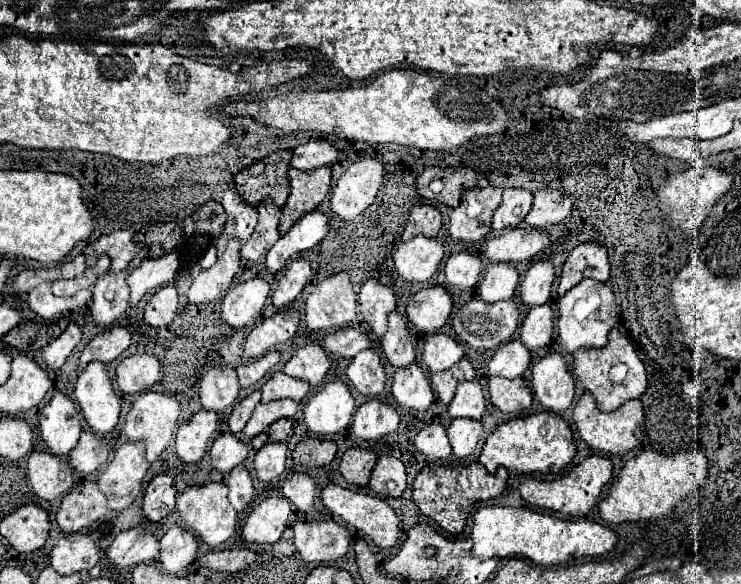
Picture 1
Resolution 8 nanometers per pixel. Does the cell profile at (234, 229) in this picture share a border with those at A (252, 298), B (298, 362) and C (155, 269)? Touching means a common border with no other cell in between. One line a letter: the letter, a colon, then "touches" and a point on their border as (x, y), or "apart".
A: apart
B: apart
C: apart

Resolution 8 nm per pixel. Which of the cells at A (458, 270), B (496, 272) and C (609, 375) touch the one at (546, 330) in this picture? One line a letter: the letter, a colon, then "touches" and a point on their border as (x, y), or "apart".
A: apart
B: apart
C: apart

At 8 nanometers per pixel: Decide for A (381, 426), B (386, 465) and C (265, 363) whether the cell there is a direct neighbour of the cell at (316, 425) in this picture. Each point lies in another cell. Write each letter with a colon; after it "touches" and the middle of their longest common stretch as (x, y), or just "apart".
A: touches (351, 418)
B: apart
C: apart

